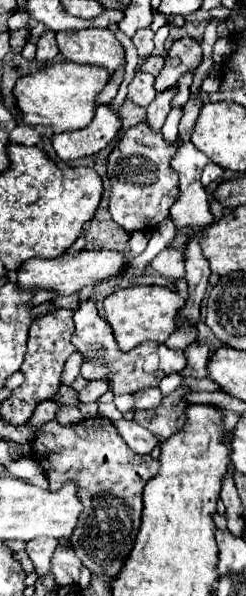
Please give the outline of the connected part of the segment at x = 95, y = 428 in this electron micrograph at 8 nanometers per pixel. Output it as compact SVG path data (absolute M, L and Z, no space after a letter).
M104 417L86 419L86 421L82 421L78 425L72 425L72 427L62 427L54 419L54 421L46 423L38 431L38 437L32 441L32 449L34 449L34 459L40 463L40 467L48 475L52 491L60 489L66 481L76 481L82 487L80 489L80 499L82 499L84 511L82 511L80 521L76 525L76 531L74 531L74 535L70 539L72 545L74 545L74 553L78 553L80 561L92 573L116 577L118 571L120 571L120 567L124 565L124 559L128 557L128 553L130 553L130 549L134 545L134 539L138 535L138 529L140 529L144 485L146 485L146 481L150 481L150 477L158 475L160 461L134 453L124 443L124 439L116 431L114 423L108 421L108 419L104 419Z

